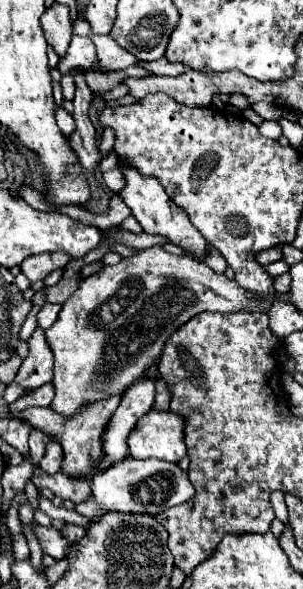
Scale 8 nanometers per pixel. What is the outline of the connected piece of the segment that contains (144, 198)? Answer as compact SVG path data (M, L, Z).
M117 157L117 167L119 167L119 171L125 177L125 187L119 191L119 197L131 209L133 217L139 221L139 225L143 227L143 231L169 237L171 243L175 243L175 245L191 251L193 257L207 255L207 241L205 241L205 237L191 225L187 213L167 197L163 185L157 181L157 177L147 177L143 173L139 173L139 169L127 165L121 157Z

